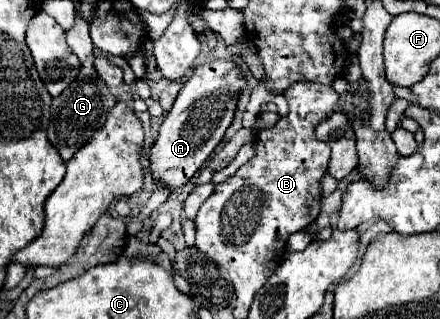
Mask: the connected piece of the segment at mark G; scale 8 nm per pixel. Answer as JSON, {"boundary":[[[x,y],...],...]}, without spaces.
{"boundary":[[[75,19],[75,27],[69,29],[69,33],[67,33],[67,45],[79,57],[81,69],[79,69],[79,75],[73,81],[73,85],[69,85],[69,89],[65,89],[61,95],[57,95],[53,99],[51,121],[49,121],[49,127],[47,127],[47,139],[59,151],[63,161],[69,161],[73,157],[73,153],[79,151],[91,139],[95,129],[99,129],[105,123],[105,117],[107,117],[109,109],[115,105],[113,93],[97,77],[97,73],[93,69],[93,43],[91,43],[91,37],[89,37],[89,23],[85,23],[81,19]]]}

